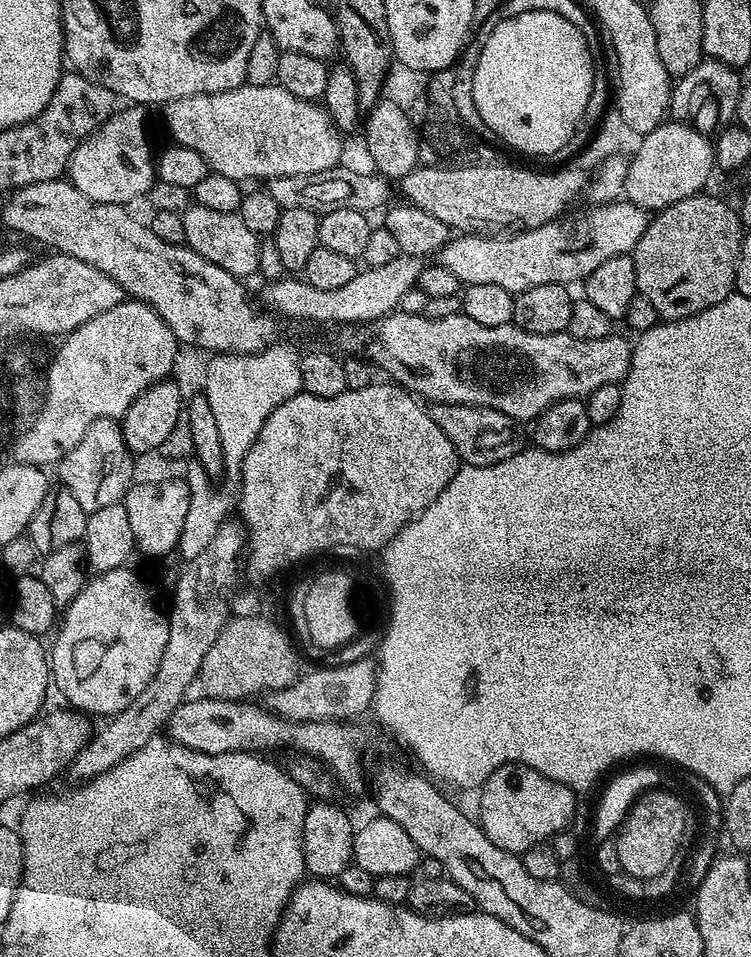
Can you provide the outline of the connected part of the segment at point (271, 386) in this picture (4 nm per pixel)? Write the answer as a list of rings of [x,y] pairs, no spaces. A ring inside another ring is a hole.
[[[273,342],[267,348],[250,356],[216,354],[208,361],[208,377],[203,395],[214,410],[218,422],[218,438],[222,440],[225,473],[239,477],[244,455],[258,438],[266,418],[284,400],[294,398],[302,390],[301,353],[292,344]]]

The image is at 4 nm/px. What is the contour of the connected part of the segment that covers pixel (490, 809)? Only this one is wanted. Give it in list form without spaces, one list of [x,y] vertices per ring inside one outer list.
[[[503,764],[486,778],[479,789],[480,829],[498,846],[507,852],[522,854],[530,846],[551,841],[557,832],[569,827],[576,812],[577,793],[565,784],[546,778],[538,770],[525,764]]]

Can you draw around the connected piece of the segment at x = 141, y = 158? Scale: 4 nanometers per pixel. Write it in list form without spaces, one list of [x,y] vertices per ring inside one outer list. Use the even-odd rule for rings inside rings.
[[[140,106],[124,107],[97,132],[85,138],[68,160],[67,179],[96,204],[131,205],[131,200],[146,195],[152,183],[156,184],[158,180],[157,161],[148,141],[148,128],[144,125],[145,109]]]

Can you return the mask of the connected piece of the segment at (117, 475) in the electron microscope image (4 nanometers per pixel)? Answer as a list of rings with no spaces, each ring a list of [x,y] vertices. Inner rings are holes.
[[[99,420],[82,434],[82,442],[60,459],[59,483],[74,494],[78,506],[86,513],[102,510],[102,506],[114,506],[121,503],[132,481],[133,453],[129,452],[124,435],[116,420]]]

